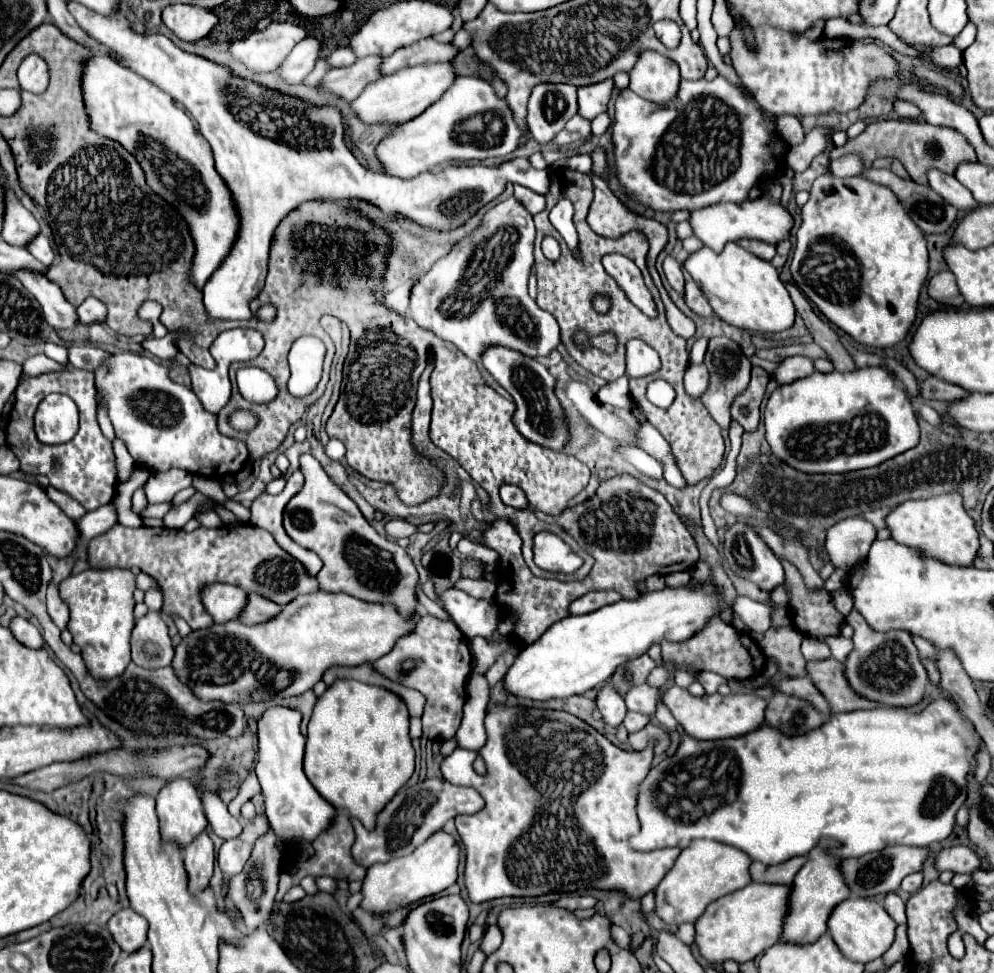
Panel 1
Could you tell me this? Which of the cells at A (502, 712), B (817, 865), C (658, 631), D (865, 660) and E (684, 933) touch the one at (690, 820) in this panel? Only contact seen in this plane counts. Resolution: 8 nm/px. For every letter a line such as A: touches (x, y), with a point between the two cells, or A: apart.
A: touches (652, 850)
B: touches (831, 857)
C: apart
D: touches (895, 707)
E: apart

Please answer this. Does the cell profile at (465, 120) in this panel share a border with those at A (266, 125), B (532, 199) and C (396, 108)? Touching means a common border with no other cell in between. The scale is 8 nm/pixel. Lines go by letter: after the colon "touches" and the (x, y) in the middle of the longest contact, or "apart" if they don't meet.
A: touches (401, 177)
B: apart
C: touches (428, 106)

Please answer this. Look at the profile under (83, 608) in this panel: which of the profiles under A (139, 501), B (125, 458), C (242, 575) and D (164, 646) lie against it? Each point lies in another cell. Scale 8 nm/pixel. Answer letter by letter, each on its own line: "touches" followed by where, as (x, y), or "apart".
A: apart
B: apart
C: touches (110, 567)
D: touches (129, 641)

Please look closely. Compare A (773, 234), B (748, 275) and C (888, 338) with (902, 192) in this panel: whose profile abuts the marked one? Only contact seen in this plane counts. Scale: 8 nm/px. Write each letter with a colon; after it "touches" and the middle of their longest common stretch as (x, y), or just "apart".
A: apart
B: apart
C: touches (898, 199)

